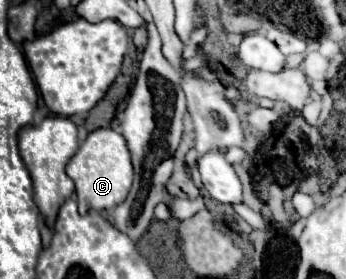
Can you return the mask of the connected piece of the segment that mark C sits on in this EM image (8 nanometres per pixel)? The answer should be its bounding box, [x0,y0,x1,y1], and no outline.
[67,128,133,212]

